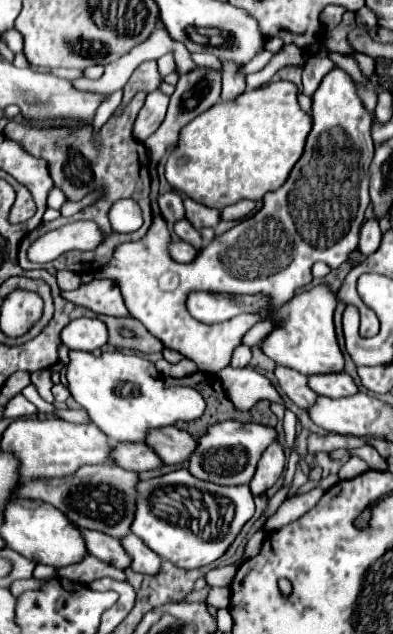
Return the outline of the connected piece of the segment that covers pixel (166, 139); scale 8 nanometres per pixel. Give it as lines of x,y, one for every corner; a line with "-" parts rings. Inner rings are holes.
195,67
189,73
183,73
179,77
177,89
171,95
171,103
167,109
167,117
161,123
161,127
145,141
145,147
149,149
149,157
153,163
159,163
159,159
163,157
167,147
175,147
177,139
179,139
179,131
181,125
187,125
189,121
193,121
199,113
207,111
209,107
213,107
217,101
221,99
221,73
215,69
207,69
207,67

